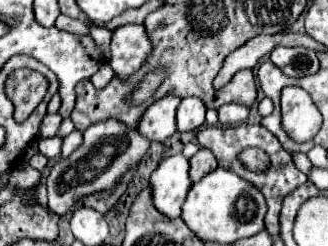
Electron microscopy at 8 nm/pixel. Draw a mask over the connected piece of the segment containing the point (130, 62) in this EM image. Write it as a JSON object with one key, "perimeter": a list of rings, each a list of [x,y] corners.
{"perimeter":[[[121,25],[111,39],[111,65],[117,77],[127,79],[135,73],[151,51],[143,25]]]}

